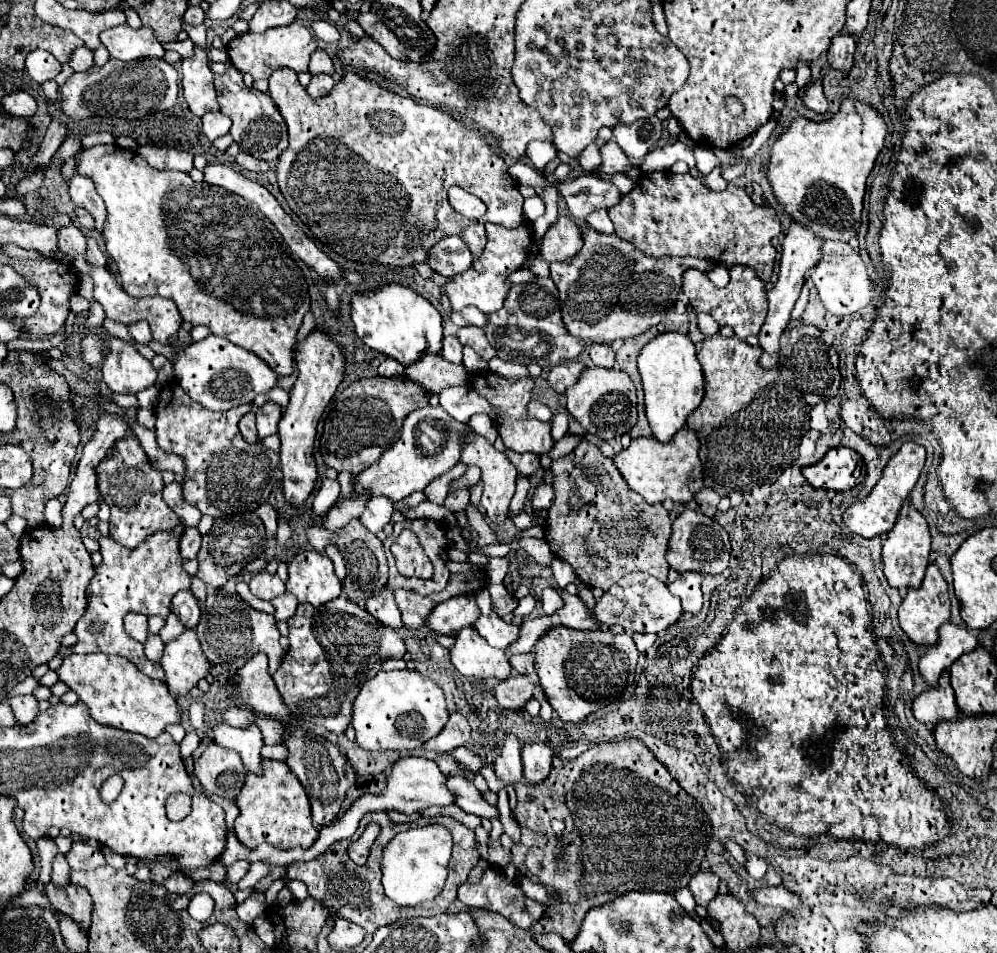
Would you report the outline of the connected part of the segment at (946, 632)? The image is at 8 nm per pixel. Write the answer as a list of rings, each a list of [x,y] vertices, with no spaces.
[[[943,623],[939,631],[939,641],[933,647],[925,647],[919,659],[919,671],[927,685],[935,687],[941,671],[949,669],[961,655],[973,651],[977,639],[969,633],[967,627],[955,623]]]

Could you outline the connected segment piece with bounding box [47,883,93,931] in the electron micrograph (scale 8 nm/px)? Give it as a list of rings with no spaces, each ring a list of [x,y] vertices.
[[[53,883],[47,885],[47,895],[51,905],[75,919],[83,931],[89,931],[91,927],[91,913],[93,913],[93,899],[89,891],[77,885],[69,885],[65,889],[57,889]]]

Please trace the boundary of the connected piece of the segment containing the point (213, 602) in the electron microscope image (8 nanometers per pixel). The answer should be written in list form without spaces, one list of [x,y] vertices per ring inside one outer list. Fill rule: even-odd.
[[[207,587],[207,601],[203,605],[201,621],[195,631],[207,659],[227,673],[237,673],[237,669],[241,669],[259,651],[267,653],[269,657],[269,673],[275,673],[281,663],[283,657],[283,649],[279,645],[281,635],[277,631],[273,615],[255,611],[253,607],[243,603],[237,593],[229,593],[229,587],[225,589]]]

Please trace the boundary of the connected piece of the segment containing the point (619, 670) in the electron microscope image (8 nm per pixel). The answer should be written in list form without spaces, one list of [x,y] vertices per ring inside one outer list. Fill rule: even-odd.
[[[553,625],[553,631],[547,631],[533,647],[535,651],[535,671],[539,675],[539,685],[549,701],[549,705],[553,707],[553,711],[559,715],[561,721],[565,723],[581,723],[587,715],[595,713],[601,707],[607,707],[607,703],[619,703],[621,695],[625,695],[629,683],[633,683],[635,679],[631,679],[631,671],[635,671],[637,665],[637,649],[633,639],[627,633],[621,635],[613,635],[611,631],[573,631],[569,627],[563,625]]]

